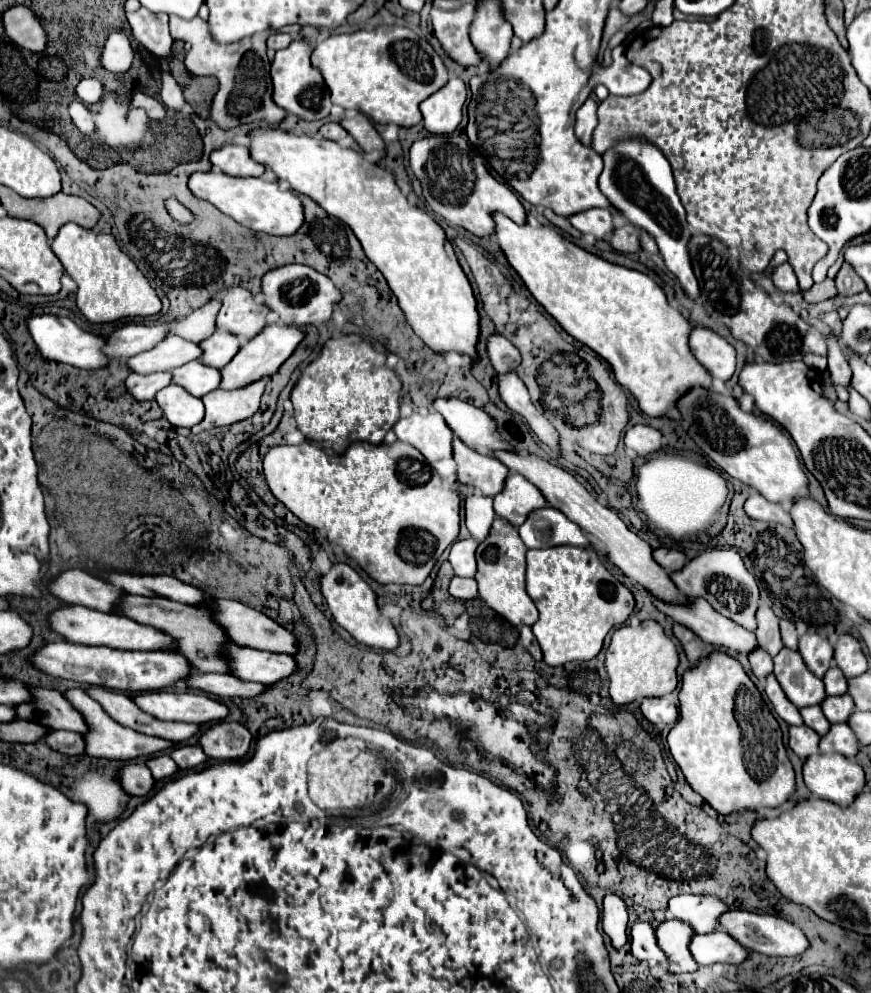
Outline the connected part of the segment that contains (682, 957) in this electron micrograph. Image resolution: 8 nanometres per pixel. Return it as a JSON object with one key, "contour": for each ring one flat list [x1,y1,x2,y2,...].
{"contour":[[669,919,657,927,657,943,669,957,671,973,691,973,699,967,689,953,689,941,693,935,693,929,677,919]]}

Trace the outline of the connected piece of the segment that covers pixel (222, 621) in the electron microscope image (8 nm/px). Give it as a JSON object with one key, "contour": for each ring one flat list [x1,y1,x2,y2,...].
{"contour":[[207,599,205,603,215,605,217,623,225,629,225,633,231,641,237,641,237,645,271,651,271,653,285,653,285,655,295,655,299,651,295,635,289,629,285,629,283,625,279,625,277,621,273,621,271,617,267,617,265,613,251,609,251,607,243,605,241,601,229,601,229,599]]}

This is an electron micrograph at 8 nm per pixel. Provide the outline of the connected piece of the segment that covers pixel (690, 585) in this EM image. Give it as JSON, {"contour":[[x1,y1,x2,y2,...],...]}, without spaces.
{"contour":[[719,549,705,551,699,557,691,559,671,579,677,585,677,589,683,595,687,595,689,599,705,599,723,617,735,621,737,625,741,625,749,631,757,629,755,611,757,611,757,603,759,603,759,587,757,587,755,577,743,565,739,553,735,553,731,549,727,549,727,551,719,551]]}

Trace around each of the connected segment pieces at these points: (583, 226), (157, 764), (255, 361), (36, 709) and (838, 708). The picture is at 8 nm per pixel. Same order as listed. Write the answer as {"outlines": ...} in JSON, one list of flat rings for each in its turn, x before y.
{"outlines":[[[587,209,569,217,569,223,581,233,591,233,595,239,605,239,613,231,611,213,607,209]],[[159,755,159,757,153,757,151,761,147,761,147,767,151,769,153,777,159,781,159,779,167,779,171,775,177,773,177,765,175,761,169,757,169,755]],[[279,323,265,325,265,329,259,335,255,335,253,339,249,339,247,343,243,343,239,353,233,357,233,361,221,369,219,389,233,391,233,389,241,389,241,387,253,383,253,381,275,375,279,371,279,367,293,355,293,351,303,341,303,337,305,337,305,333,299,327,287,327,287,325,279,325]],[[33,687,33,701,17,705,17,719,41,723,49,729,65,729,85,735,87,733,87,721,85,717,61,695,53,689,37,689]],[[845,693,843,697,827,697,821,703,821,709,823,709,829,723,847,723,849,715,855,709,855,703,849,697,849,693]]]}

